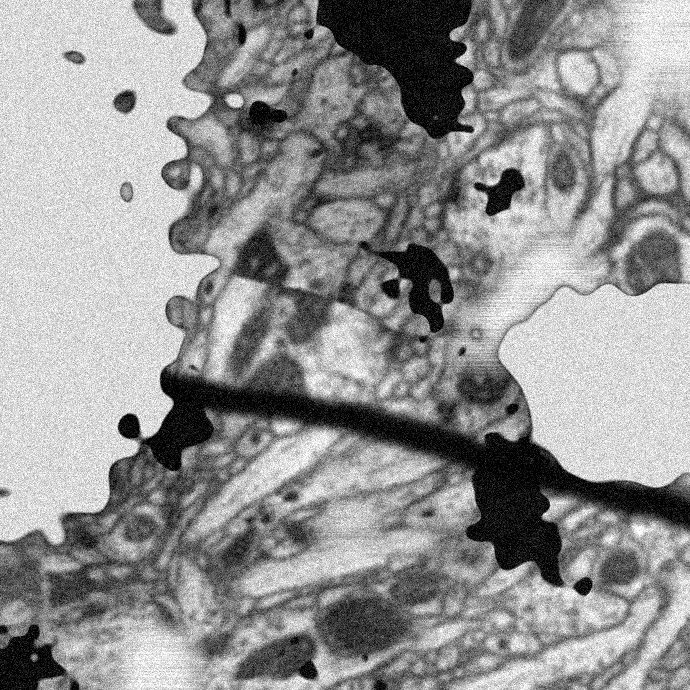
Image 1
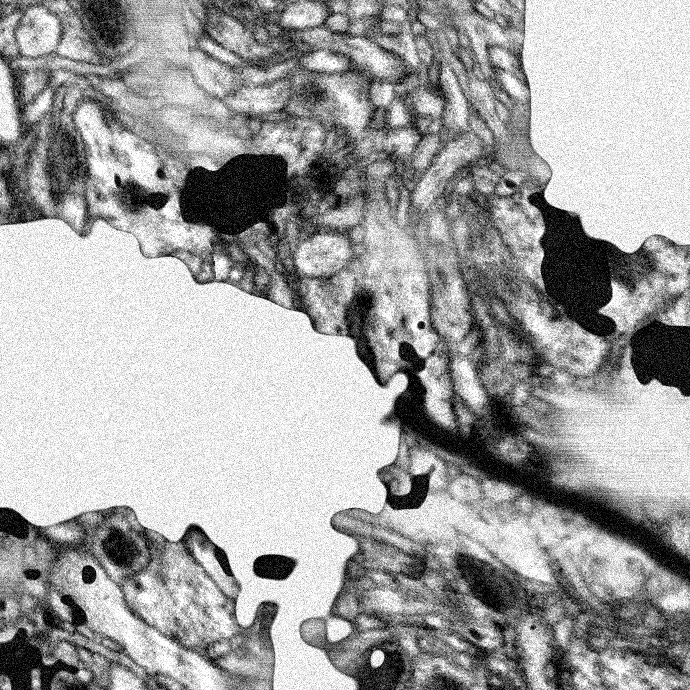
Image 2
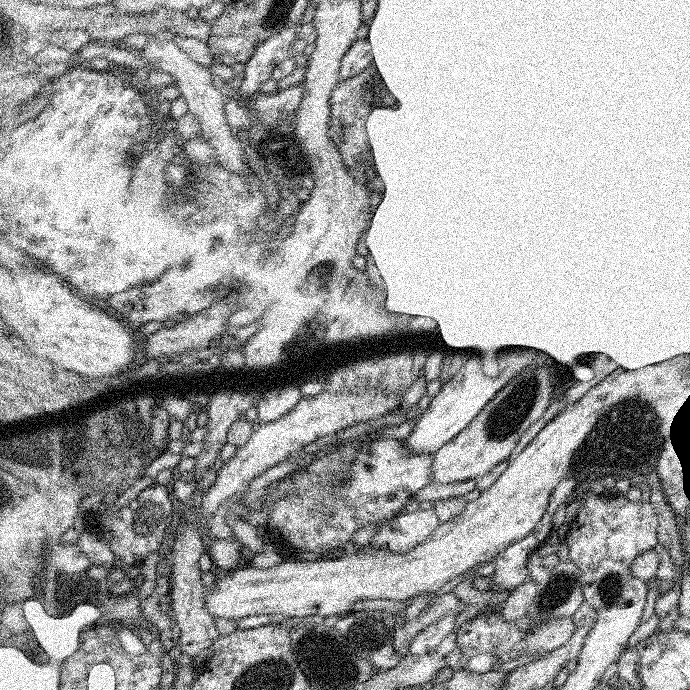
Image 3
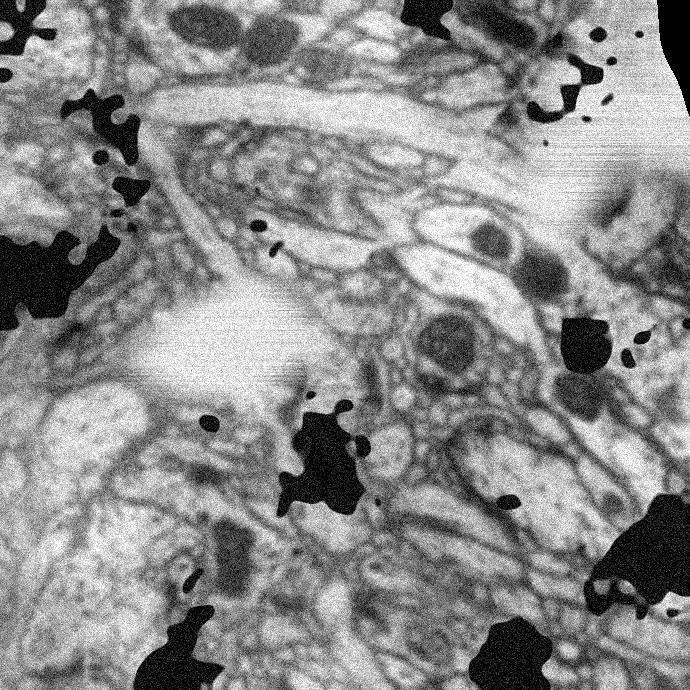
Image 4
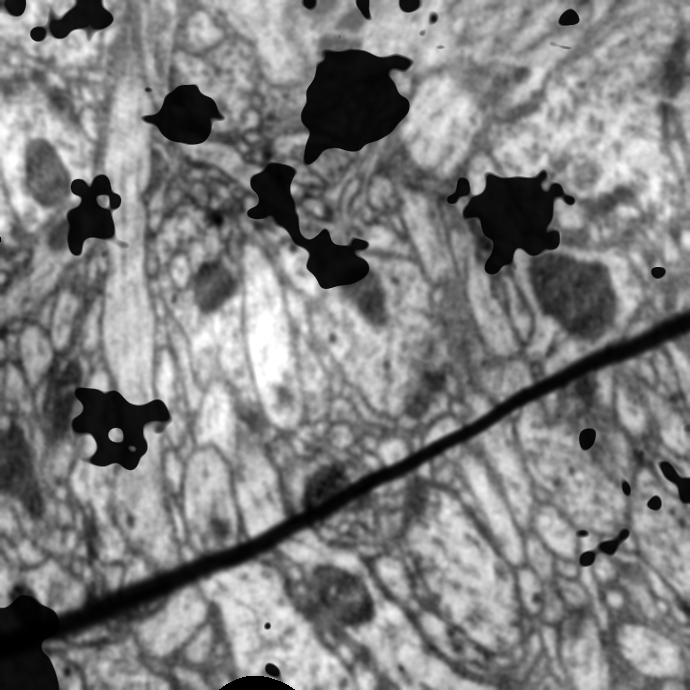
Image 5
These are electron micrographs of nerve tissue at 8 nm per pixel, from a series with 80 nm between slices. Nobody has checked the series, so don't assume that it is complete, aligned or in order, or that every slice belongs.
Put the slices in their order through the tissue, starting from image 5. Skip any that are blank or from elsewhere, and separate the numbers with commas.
5, 4, 3, 1, 2

